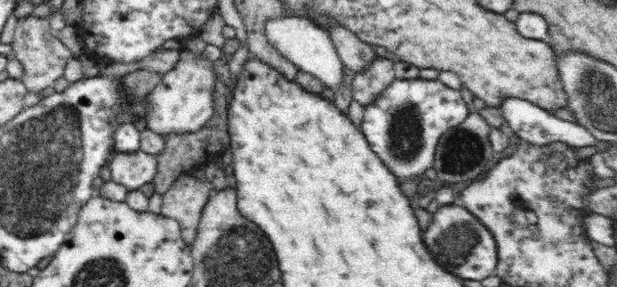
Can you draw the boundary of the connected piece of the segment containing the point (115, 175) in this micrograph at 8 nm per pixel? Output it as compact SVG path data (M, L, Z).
M141 150L132 153L118 151L110 160L111 178L131 191L152 182L157 170L157 158Z

